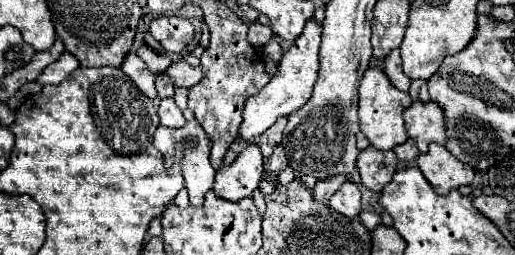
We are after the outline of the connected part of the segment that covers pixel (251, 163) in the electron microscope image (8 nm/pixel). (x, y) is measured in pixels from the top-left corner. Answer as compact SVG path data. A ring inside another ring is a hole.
M251 143L245 151L237 155L237 159L223 167L215 175L215 195L227 201L239 201L249 197L253 189L259 185L263 173L263 155L259 145Z

